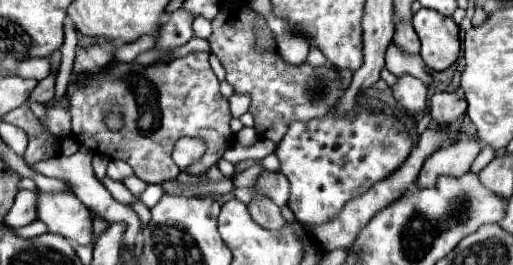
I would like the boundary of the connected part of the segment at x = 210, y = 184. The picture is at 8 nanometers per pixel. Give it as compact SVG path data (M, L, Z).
M211 167L209 171L201 175L187 175L185 171L179 173L177 179L163 181L161 187L165 193L177 195L177 197L209 197L209 195L227 195L233 191L231 179L225 177L217 167Z

